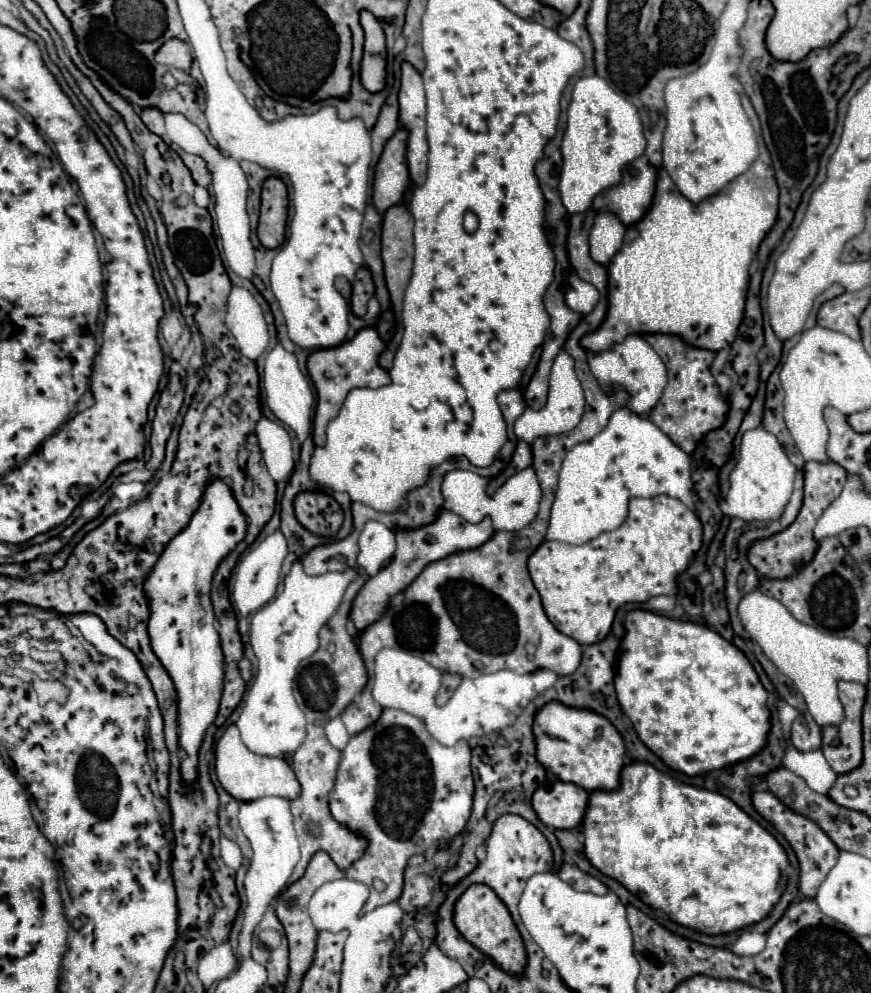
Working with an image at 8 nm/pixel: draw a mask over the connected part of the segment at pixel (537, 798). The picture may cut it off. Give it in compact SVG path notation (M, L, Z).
M547 780L533 794L533 808L547 826L571 830L581 826L587 800L589 792L581 786L561 780Z

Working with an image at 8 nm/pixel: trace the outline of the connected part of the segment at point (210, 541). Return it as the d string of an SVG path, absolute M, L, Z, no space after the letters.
M215 480L207 486L203 502L189 526L167 544L145 580L145 592L151 600L151 618L147 626L151 646L179 694L179 746L189 754L189 758L181 762L185 782L193 782L197 776L197 752L205 730L217 716L223 692L223 652L209 588L219 562L245 538L245 530L247 520L229 486L223 480Z

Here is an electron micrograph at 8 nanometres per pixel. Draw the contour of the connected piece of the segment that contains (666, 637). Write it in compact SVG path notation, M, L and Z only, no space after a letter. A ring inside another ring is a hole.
M631 610L625 618L625 638L619 646L619 672L615 678L615 690L617 690L617 698L619 704L623 708L623 712L629 716L629 720L633 722L635 732L639 734L641 742L655 752L669 768L679 770L687 776L699 776L699 774L707 774L711 770L719 770L725 766L731 766L733 762L743 762L745 758L751 758L753 754L757 754L757 750L761 750L761 746L765 746L765 734L769 734L771 730L771 712L765 706L767 704L767 690L761 686L757 672L753 670L751 662L747 660L747 656L729 640L725 640L721 634L717 634L715 630L703 626L703 624L693 624L693 622L681 622L681 620L673 620L649 610Z

